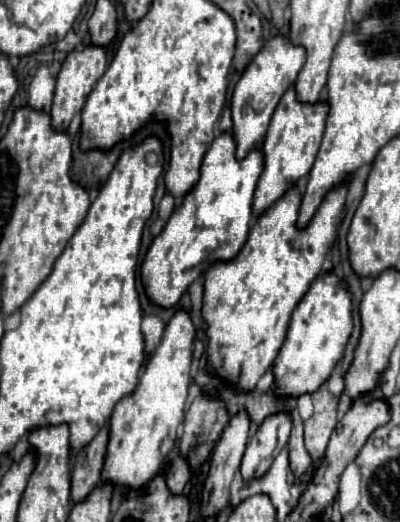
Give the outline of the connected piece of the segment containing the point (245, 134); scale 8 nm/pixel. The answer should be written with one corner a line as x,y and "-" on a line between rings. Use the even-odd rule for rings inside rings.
271,36
265,46
253,56
249,66
243,70
235,92
233,92
233,136
237,142
237,158
245,158
249,150
259,148
267,128
269,120
273,116
273,110
277,108
279,98
283,92
295,82
299,70
305,62
305,48
295,46
287,36

